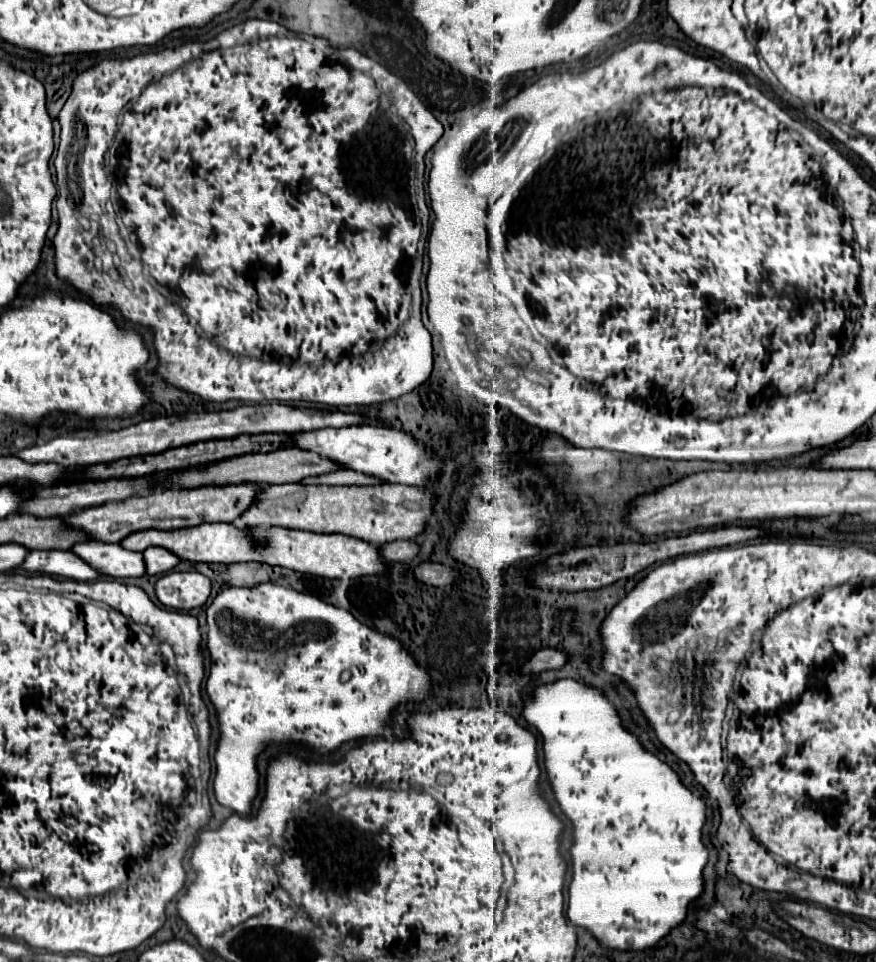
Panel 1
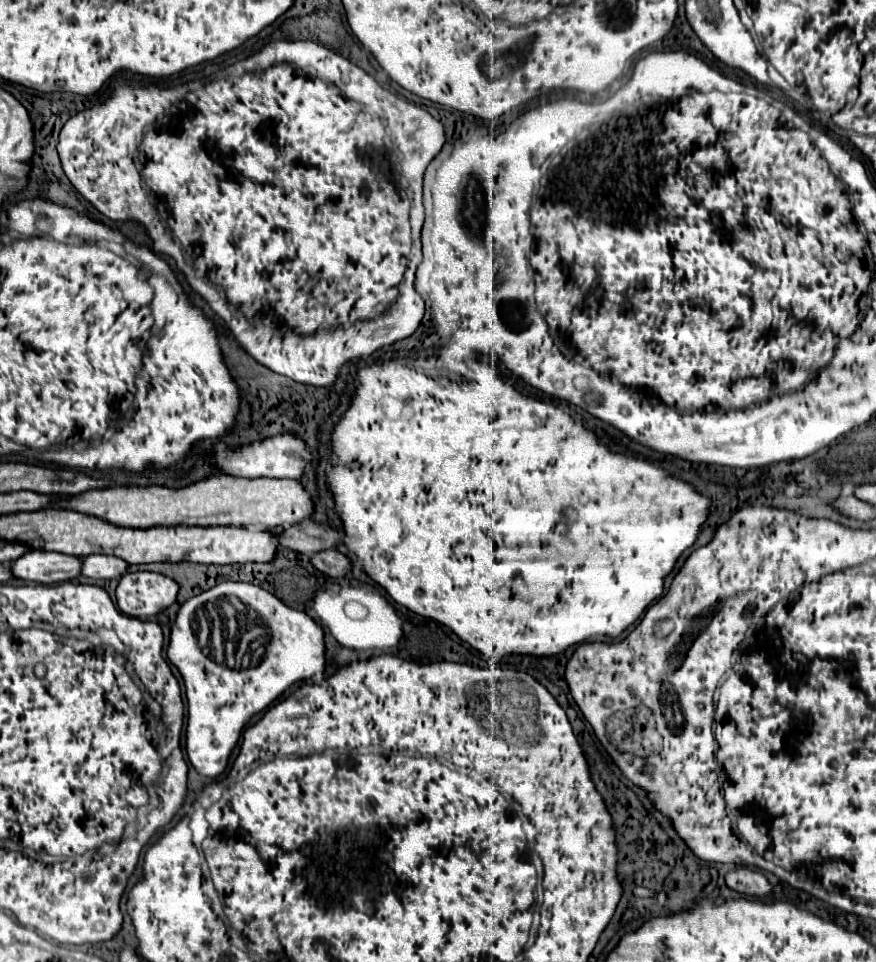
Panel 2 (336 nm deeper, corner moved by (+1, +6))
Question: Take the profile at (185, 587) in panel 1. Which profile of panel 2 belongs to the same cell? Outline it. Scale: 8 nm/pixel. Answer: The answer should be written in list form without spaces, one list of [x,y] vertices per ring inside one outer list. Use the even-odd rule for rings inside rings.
[[[134,572],[120,578],[116,598],[124,614],[146,618],[172,606],[176,602],[178,590],[178,582],[164,574]]]

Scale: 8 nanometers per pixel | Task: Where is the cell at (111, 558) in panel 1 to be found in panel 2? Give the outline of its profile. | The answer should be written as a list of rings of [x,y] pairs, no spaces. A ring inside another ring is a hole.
[[[32,550],[20,556],[10,566],[16,578],[40,582],[40,584],[68,582],[68,580],[76,580],[82,574],[80,556],[56,554],[46,550]]]

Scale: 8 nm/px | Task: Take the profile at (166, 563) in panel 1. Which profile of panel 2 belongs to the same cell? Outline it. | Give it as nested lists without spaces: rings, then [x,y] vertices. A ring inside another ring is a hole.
[[[92,554],[84,558],[84,566],[82,566],[82,574],[88,578],[112,580],[112,578],[122,578],[126,572],[128,572],[128,562],[116,556]]]

